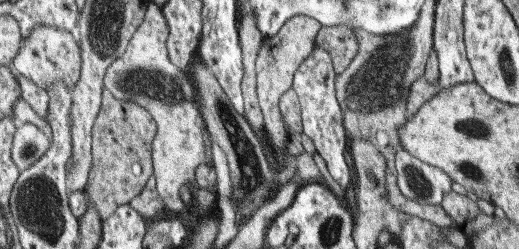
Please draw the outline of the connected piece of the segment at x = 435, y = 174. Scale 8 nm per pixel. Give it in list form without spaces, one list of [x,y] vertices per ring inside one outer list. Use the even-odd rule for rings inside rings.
[[[404,148],[396,152],[395,168],[400,193],[422,205],[441,205],[453,179],[439,167],[428,165]]]

